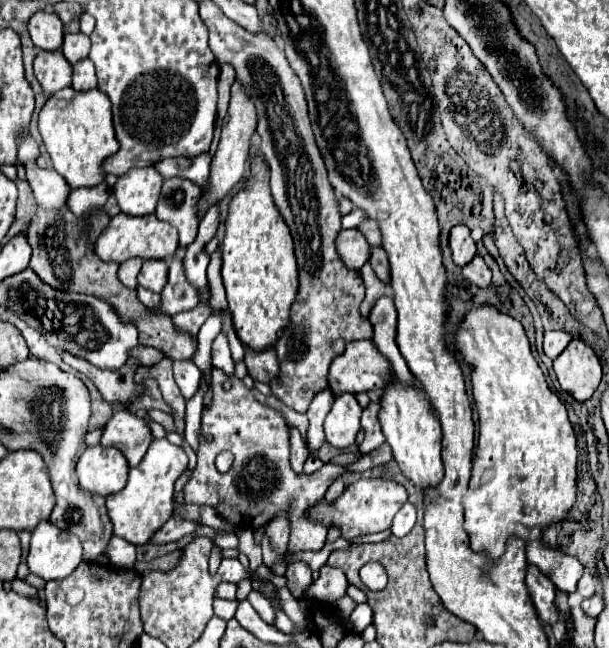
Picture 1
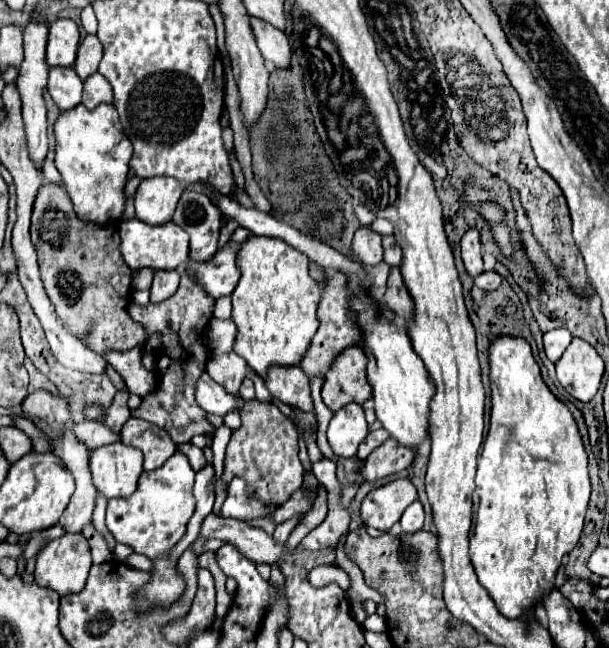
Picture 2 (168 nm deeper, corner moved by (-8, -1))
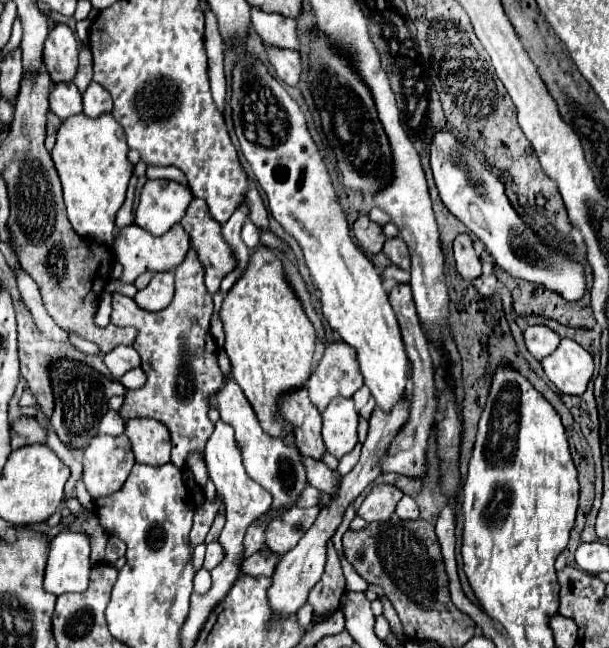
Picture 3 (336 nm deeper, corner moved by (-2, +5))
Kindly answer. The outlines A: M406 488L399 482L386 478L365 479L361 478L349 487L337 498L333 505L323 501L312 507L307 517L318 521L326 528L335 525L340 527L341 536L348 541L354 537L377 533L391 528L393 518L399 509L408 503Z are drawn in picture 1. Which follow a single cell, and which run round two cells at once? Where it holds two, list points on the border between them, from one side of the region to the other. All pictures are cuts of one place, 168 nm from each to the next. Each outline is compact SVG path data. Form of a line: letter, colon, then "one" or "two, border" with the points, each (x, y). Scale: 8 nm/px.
A: one

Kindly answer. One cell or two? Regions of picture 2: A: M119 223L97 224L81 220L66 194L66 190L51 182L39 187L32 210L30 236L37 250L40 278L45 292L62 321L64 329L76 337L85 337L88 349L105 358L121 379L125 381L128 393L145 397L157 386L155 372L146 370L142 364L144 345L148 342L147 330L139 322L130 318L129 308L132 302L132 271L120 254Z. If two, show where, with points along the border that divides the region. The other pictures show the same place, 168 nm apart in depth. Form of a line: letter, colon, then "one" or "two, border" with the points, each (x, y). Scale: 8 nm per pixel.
A: two, border (143, 345), (135, 344), (121, 351), (109, 348), (102, 355)

